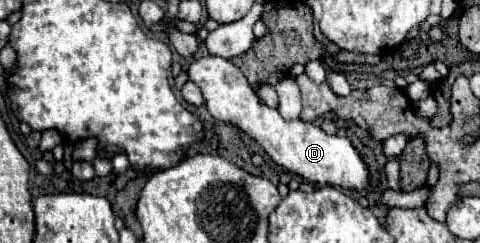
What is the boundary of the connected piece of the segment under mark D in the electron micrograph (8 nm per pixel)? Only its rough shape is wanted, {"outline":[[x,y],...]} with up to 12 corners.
{"outline":[[218,55],[190,65],[214,119],[248,133],[286,171],[362,189],[346,137],[288,121]]}

